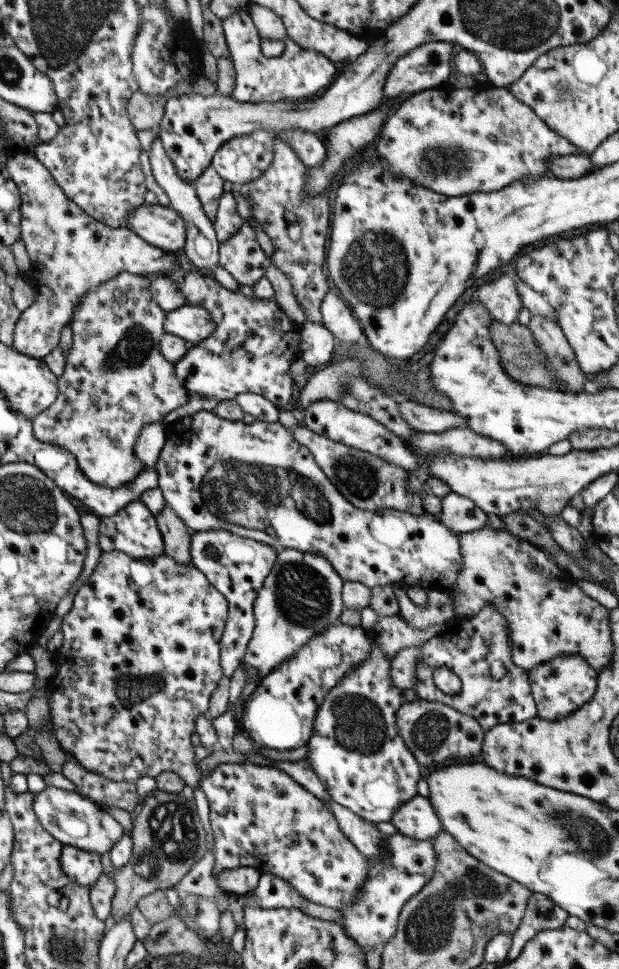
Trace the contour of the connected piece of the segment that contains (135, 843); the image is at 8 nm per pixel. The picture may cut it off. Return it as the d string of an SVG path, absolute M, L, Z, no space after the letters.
M154 790L145 796L136 809L130 832L132 854L121 870L114 872L114 894L110 903L113 920L105 921L105 930L116 924L136 907L139 898L151 892L163 892L177 882L206 853L205 830L199 821L192 799L180 793Z

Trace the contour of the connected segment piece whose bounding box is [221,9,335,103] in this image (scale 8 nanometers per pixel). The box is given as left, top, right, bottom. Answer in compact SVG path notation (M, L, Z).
M237 9L221 20L224 41L229 58L235 70L234 88L231 98L244 103L261 101L297 101L306 96L317 94L317 90L327 88L335 78L335 67L329 58L315 50L301 50L297 44L287 38L284 52L276 57L261 53L260 38L247 10Z

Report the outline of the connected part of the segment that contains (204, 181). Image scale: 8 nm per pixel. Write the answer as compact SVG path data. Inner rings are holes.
M208 167L197 178L191 182L195 189L197 199L199 199L205 216L213 222L214 214L218 207L218 200L223 194L221 188L223 184L222 178L213 170Z

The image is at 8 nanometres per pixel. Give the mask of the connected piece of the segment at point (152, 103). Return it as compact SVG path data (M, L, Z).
M137 90L129 97L126 111L135 130L157 128L164 112L163 95L147 95Z

